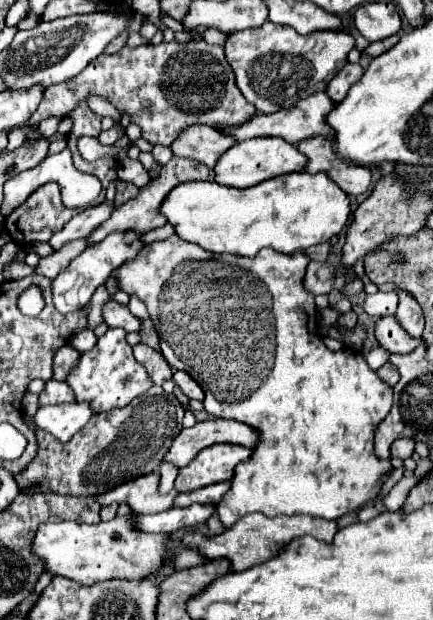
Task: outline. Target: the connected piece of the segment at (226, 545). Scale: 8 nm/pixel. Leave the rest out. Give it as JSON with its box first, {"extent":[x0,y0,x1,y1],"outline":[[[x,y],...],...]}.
{"extent":[182,512,336,572],"outline":[[[260,512],[248,514],[244,518],[240,518],[234,526],[226,528],[222,534],[218,536],[202,536],[198,530],[196,532],[186,532],[182,538],[182,544],[190,550],[196,550],[198,554],[202,554],[204,558],[228,558],[232,564],[234,572],[242,572],[246,566],[252,566],[256,562],[268,560],[272,556],[276,556],[280,552],[282,546],[286,546],[292,538],[300,538],[300,536],[314,536],[318,540],[330,542],[336,534],[336,524],[334,522],[326,522],[322,518],[316,516],[274,516],[268,518]]]}

